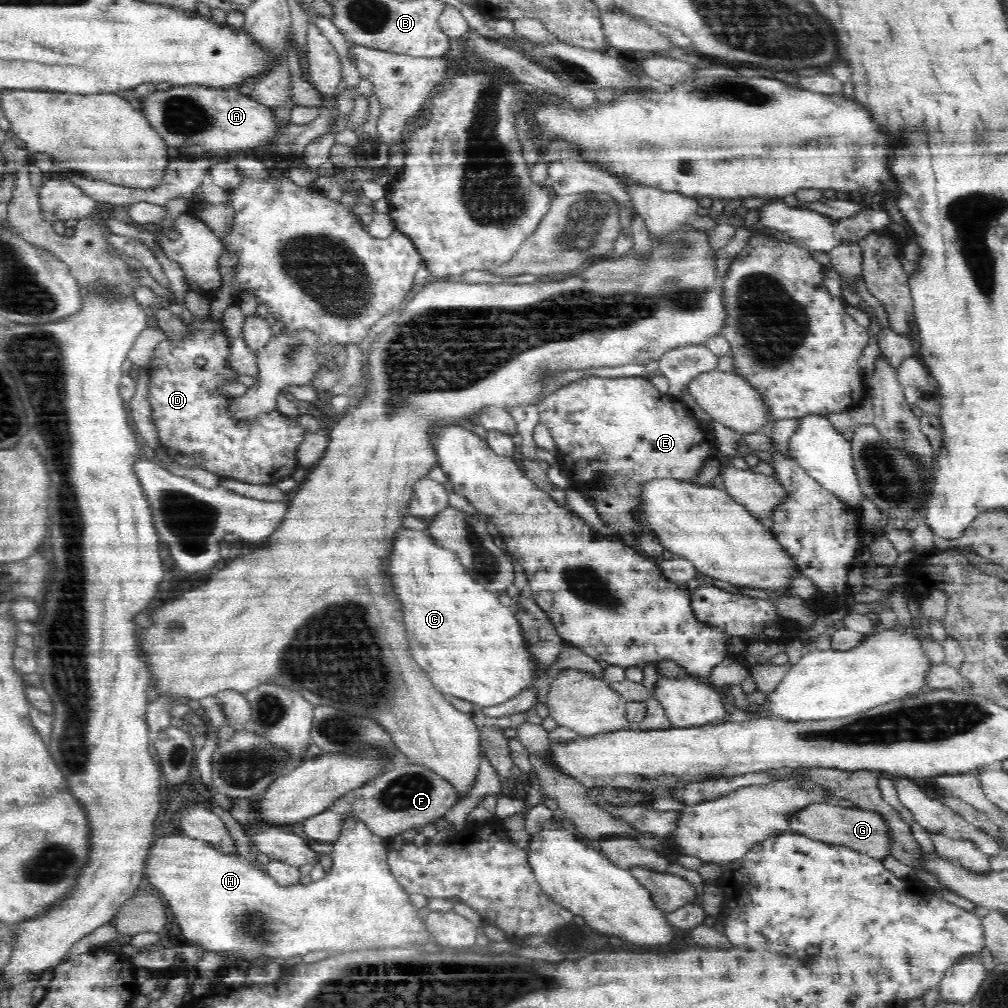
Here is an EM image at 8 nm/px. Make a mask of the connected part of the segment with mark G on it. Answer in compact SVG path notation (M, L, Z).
M838 802L813 804L803 808L792 818L791 832L804 833L825 844L839 845L880 860L891 856L894 844L893 837L890 836L890 824L878 812Z

